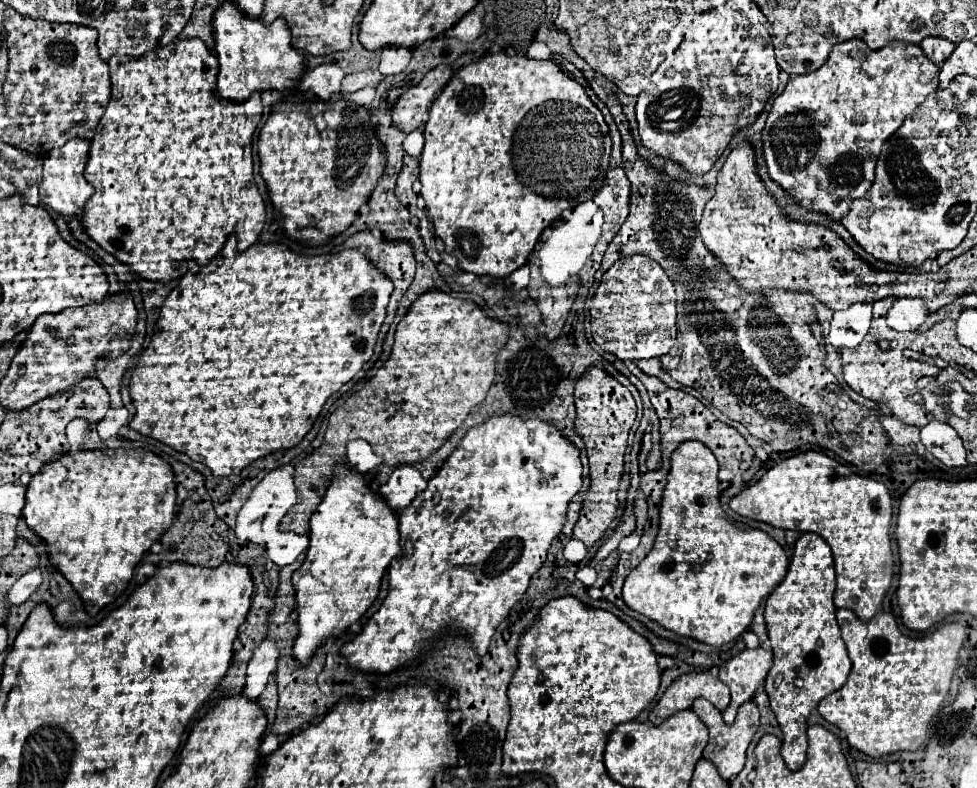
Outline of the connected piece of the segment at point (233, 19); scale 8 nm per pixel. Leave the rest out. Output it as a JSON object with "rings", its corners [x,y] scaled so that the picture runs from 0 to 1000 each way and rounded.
{"rings":[[[228,1],[218,14],[216,34],[224,75],[222,113],[226,123],[251,128],[259,115],[302,113],[302,103],[310,93],[310,70],[298,60],[298,42],[290,22],[271,32],[267,24],[251,19],[238,1]]]}

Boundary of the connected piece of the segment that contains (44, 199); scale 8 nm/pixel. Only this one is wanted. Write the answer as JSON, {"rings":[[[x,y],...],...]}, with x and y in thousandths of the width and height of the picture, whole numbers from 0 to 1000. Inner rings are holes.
{"rings":[[[81,174],[69,179],[69,184],[64,184],[60,189],[54,189],[52,194],[48,194],[46,209],[44,209],[44,230],[40,235],[40,250],[42,250],[40,258],[42,260],[52,263],[56,270],[60,270],[64,275],[81,275],[87,255],[95,247],[95,235],[89,232],[89,227],[85,225],[89,194],[91,194],[91,179],[85,179]]]}

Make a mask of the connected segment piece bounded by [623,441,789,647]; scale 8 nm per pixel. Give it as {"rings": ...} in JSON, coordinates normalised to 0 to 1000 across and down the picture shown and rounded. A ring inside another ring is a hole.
{"rings":[[[715,560],[697,562],[687,577],[687,598],[677,633],[677,671],[664,704],[644,727],[638,742],[638,763],[652,778],[672,788],[677,796],[736,821],[763,803],[779,763],[801,737],[808,722],[808,709],[801,694],[783,674],[763,671],[744,661],[736,641],[734,582],[726,567]]]}

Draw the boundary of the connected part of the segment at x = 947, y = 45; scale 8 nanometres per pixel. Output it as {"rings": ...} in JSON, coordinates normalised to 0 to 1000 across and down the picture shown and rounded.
{"rings":[[[947,47],[943,52],[943,62],[945,67],[949,67],[949,72],[953,72],[953,77],[957,77],[959,82],[965,80],[969,75],[969,70],[975,67],[977,55],[969,52],[967,47]]]}

